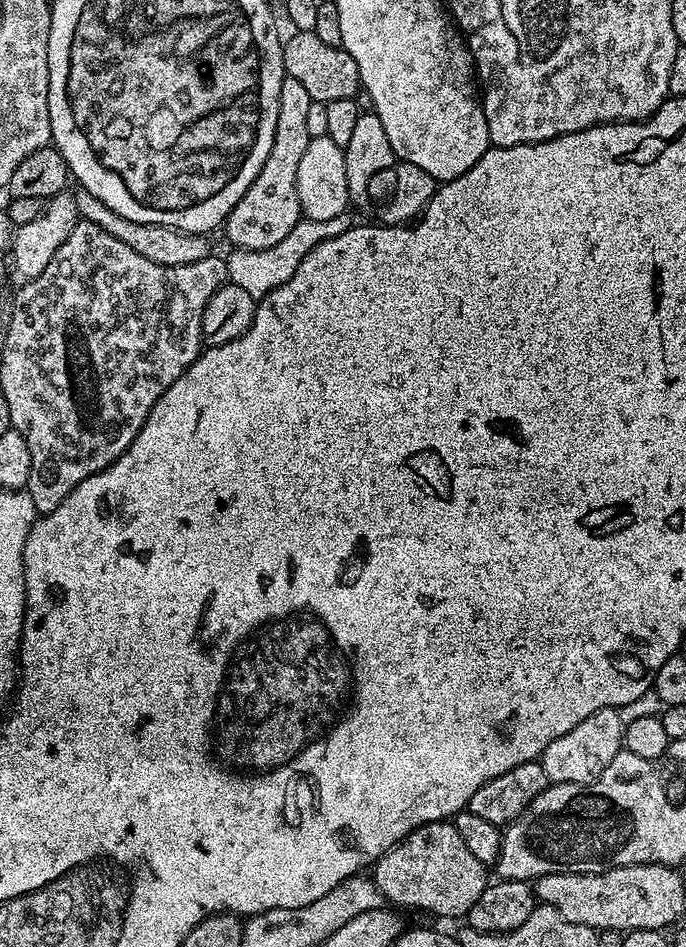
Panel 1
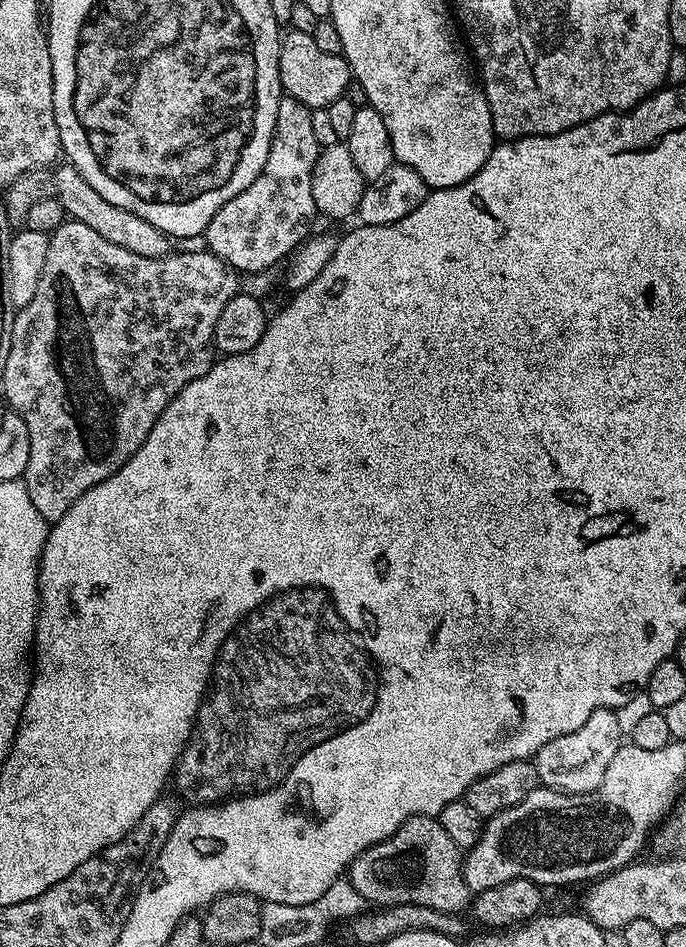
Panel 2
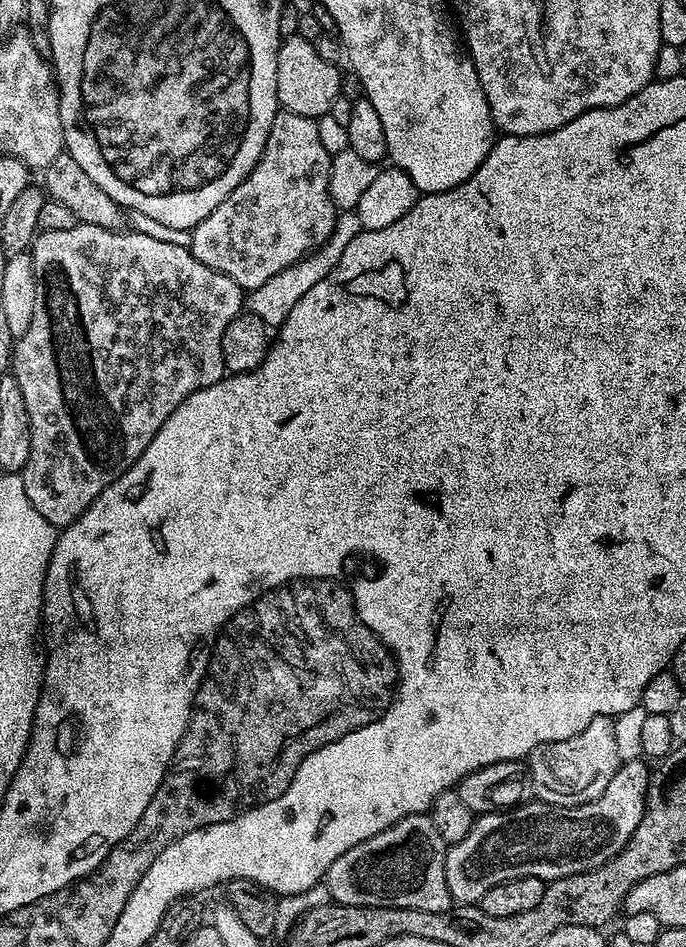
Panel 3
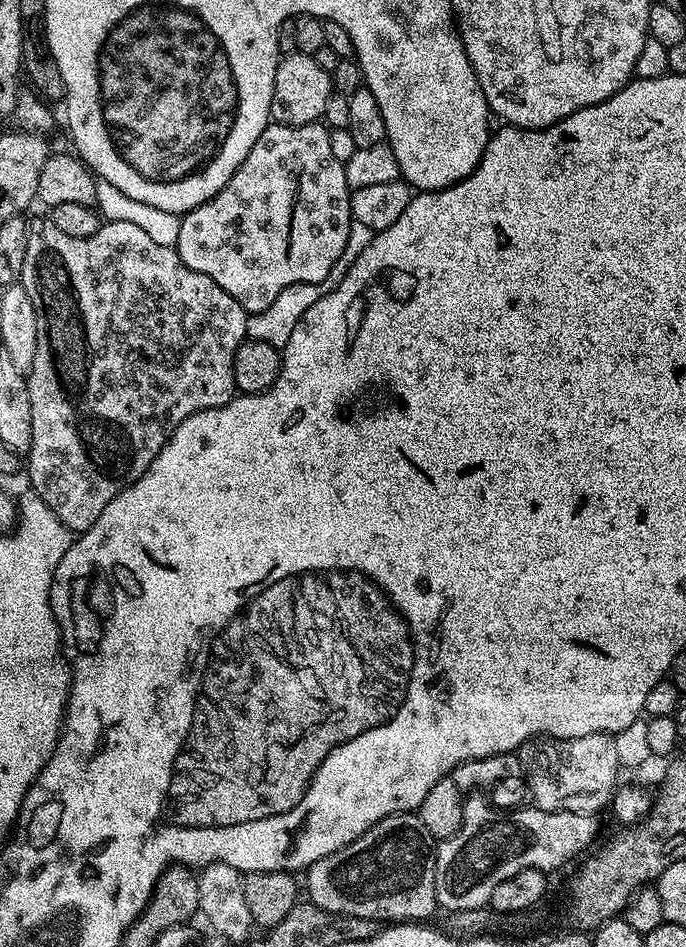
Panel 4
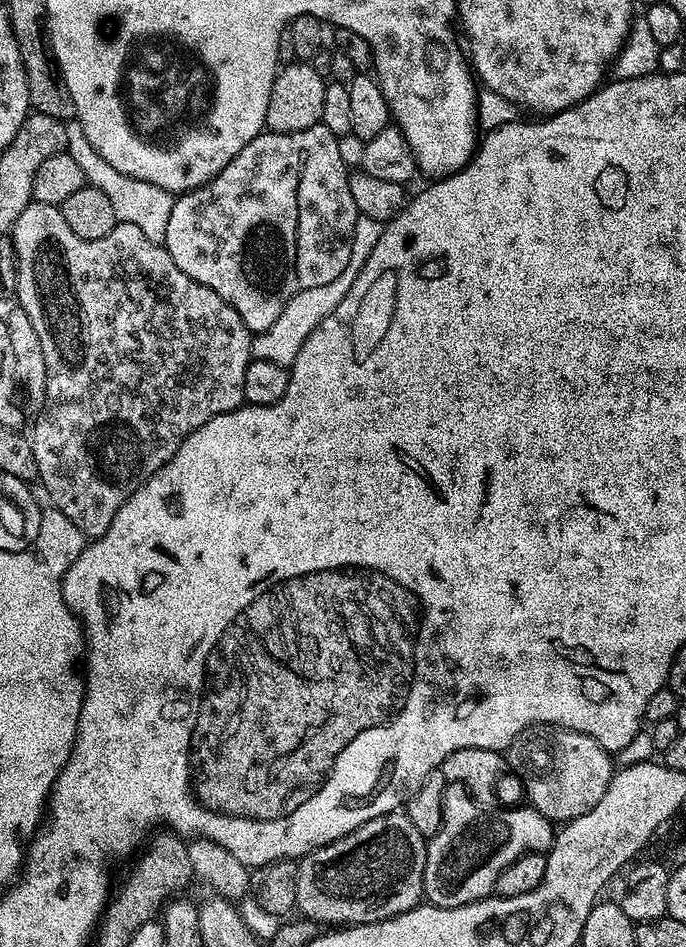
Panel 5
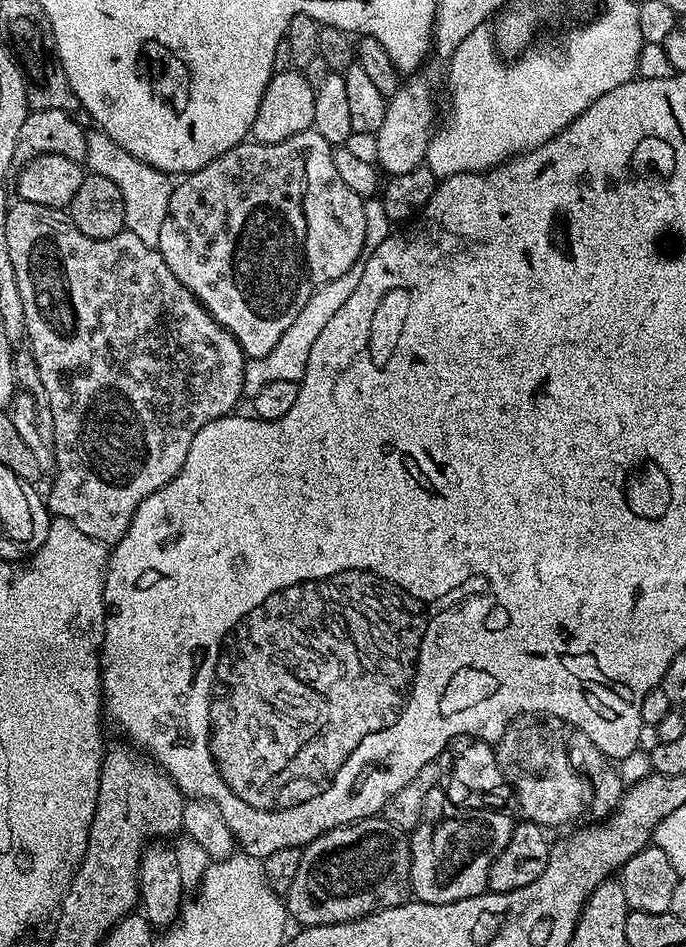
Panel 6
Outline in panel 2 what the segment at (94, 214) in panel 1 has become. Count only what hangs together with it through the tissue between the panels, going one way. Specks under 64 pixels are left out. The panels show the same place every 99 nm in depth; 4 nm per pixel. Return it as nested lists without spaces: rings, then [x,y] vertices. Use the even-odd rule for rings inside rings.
[[[61,163],[52,172],[52,177],[56,187],[55,198],[62,202],[65,217],[90,226],[90,230],[102,234],[106,242],[114,242],[114,246],[122,246],[122,250],[142,254],[144,258],[162,258],[173,251],[173,241],[162,230],[158,230],[158,226],[150,226],[150,222],[138,218],[138,214],[130,214],[130,210],[122,210],[122,206],[114,206],[114,202],[102,198],[102,194],[98,194],[98,190],[94,190],[94,186],[90,186],[82,174],[78,174],[73,164]]]

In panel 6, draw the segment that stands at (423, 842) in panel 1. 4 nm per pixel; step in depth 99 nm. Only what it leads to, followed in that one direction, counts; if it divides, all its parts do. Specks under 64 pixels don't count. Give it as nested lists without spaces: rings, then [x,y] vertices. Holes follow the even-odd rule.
[[[379,815],[330,830],[317,840],[305,844],[302,849],[302,862],[298,865],[298,874],[294,874],[294,882],[286,893],[289,917],[295,923],[297,920],[297,925],[313,928],[323,924],[360,920],[378,910],[386,910],[405,903],[410,896],[411,861],[409,837]]]

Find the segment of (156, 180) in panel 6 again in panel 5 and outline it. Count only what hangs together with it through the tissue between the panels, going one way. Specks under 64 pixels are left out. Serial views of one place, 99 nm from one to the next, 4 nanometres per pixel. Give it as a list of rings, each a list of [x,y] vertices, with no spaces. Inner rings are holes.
[[[77,120],[69,121],[65,125],[67,146],[65,151],[68,156],[81,167],[85,181],[96,189],[102,190],[114,209],[114,214],[119,223],[138,226],[142,234],[155,244],[163,244],[166,236],[167,223],[170,220],[170,211],[173,209],[175,197],[153,183],[142,182],[141,179],[130,178],[115,170],[101,155],[97,154],[90,145],[90,140],[81,130]]]

